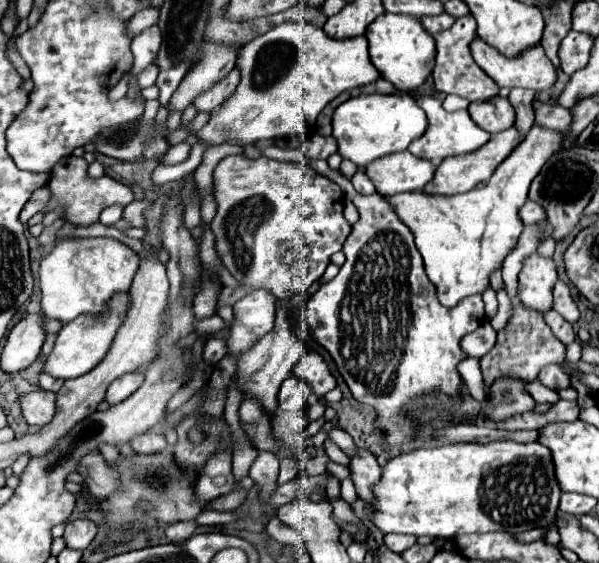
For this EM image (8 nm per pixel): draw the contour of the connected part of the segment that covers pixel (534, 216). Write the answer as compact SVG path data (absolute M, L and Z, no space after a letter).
M528 200L522 210L520 210L520 218L524 224L532 224L532 222L540 222L546 220L546 210L540 204L534 204L532 200Z

